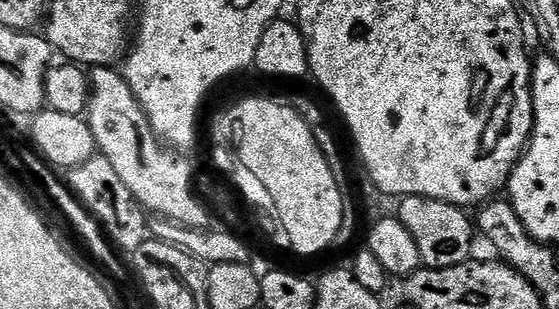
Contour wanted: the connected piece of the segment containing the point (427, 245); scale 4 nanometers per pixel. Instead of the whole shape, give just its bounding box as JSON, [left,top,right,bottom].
[398,196,474,268]

